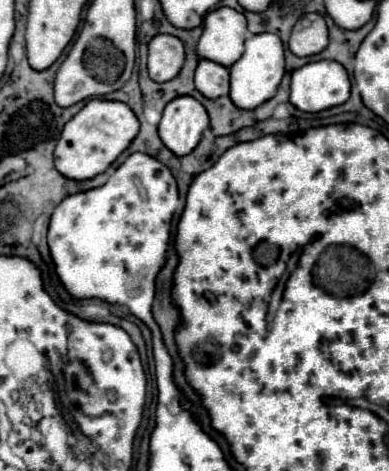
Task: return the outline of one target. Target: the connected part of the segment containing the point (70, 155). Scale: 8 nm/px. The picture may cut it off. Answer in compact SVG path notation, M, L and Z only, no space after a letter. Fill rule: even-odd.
M92 98L72 120L66 122L54 150L54 164L60 174L72 180L88 180L104 172L138 134L138 118L134 112L116 100Z

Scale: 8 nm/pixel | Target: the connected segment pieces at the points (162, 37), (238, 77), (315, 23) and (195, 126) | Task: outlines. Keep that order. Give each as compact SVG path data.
M156 34L148 44L148 74L156 82L168 82L184 64L184 44L170 34Z
M254 34L246 40L246 50L238 62L230 66L230 98L244 110L254 110L270 100L284 76L284 46L276 34Z
M304 14L304 18L300 18L300 22L292 28L288 46L296 56L322 52L328 46L328 28L324 18L320 14Z
M184 96L168 102L158 124L158 134L168 150L176 156L186 156L196 148L206 128L208 112L204 106L196 98Z

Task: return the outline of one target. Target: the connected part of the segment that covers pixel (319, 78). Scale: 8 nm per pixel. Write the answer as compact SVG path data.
M334 60L308 62L292 72L290 104L302 112L320 112L350 98L350 78Z

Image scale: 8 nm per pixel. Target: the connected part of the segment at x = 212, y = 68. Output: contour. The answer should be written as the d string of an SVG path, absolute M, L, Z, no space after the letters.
M200 60L194 76L196 88L206 98L220 98L228 94L228 68L212 60Z

